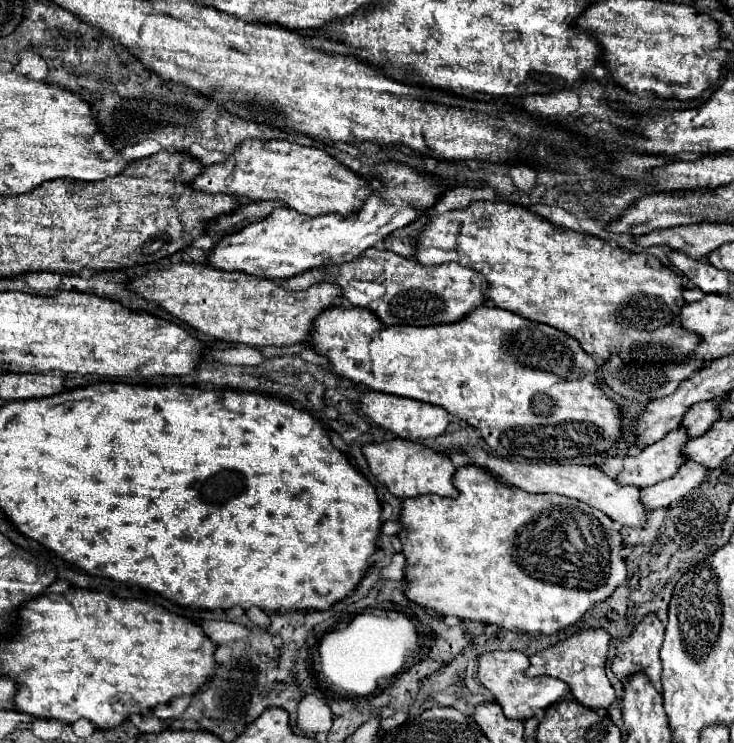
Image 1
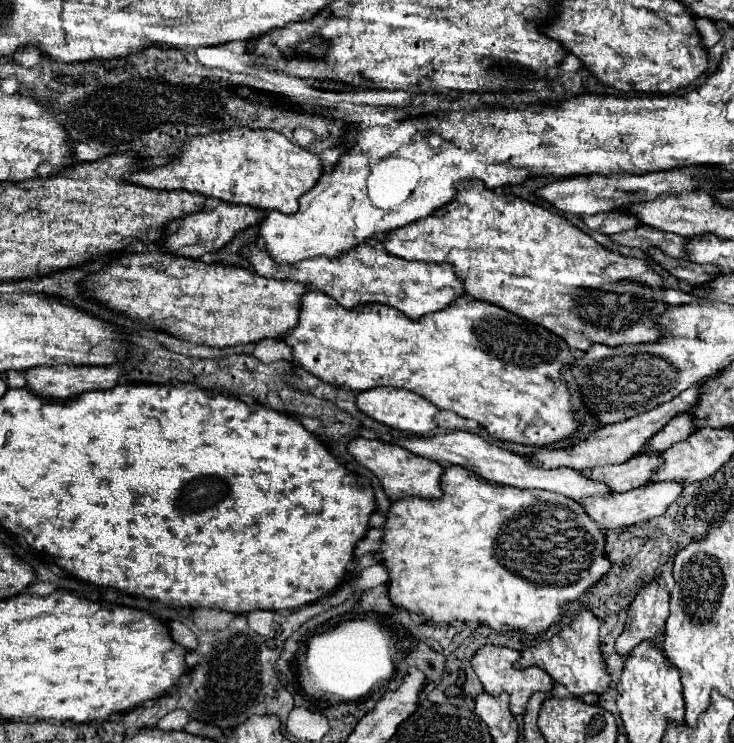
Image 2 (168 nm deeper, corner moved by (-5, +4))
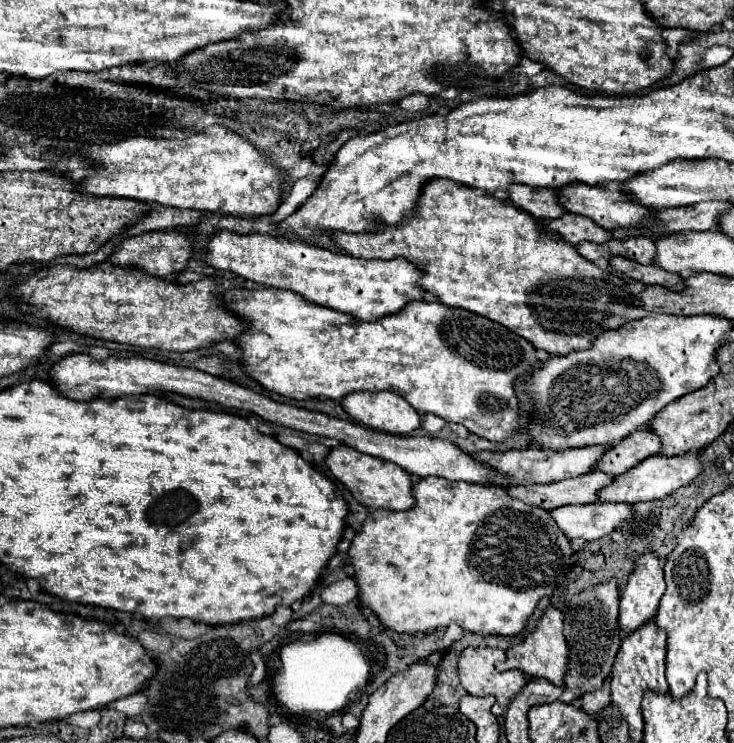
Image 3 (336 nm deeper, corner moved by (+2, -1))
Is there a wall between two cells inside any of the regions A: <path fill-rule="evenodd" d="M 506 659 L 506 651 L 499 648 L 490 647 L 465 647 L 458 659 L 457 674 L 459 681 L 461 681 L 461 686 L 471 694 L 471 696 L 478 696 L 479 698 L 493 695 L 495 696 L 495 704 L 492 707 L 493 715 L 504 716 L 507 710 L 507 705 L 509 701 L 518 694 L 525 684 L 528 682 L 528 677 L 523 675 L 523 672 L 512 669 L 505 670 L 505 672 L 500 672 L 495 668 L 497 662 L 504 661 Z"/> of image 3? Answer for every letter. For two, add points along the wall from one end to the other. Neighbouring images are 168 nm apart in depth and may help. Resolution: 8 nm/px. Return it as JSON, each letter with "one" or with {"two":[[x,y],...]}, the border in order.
{"A":"one"}

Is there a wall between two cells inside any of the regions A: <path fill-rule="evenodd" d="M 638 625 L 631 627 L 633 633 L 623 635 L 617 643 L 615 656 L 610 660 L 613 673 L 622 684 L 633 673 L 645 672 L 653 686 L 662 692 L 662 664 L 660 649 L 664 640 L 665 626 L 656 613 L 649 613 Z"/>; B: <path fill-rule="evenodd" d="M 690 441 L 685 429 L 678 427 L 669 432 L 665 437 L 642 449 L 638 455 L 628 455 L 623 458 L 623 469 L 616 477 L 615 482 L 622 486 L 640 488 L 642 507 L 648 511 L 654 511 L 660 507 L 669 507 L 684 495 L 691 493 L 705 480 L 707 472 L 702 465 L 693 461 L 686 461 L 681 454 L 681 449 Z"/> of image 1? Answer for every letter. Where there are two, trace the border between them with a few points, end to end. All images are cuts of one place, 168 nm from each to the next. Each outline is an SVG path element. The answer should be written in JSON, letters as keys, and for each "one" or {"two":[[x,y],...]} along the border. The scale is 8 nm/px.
{"A":"one","B":{"two":[[686,461],[672,476],[640,488]]}}

